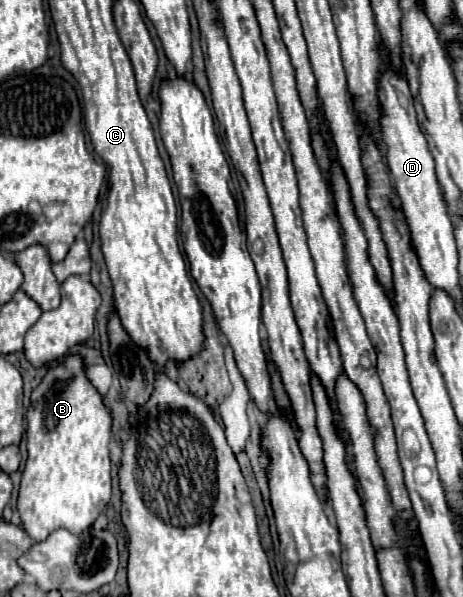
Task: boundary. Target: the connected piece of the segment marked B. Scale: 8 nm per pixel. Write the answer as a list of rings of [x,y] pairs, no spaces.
[[[71,354],[65,360],[47,368],[47,374],[43,376],[41,384],[31,394],[31,408],[27,410],[25,418],[29,456],[25,462],[17,500],[21,526],[35,542],[45,540],[57,528],[67,528],[69,532],[83,532],[107,508],[111,498],[109,444],[113,416],[105,404],[105,398],[85,376],[85,364],[79,354]]]

